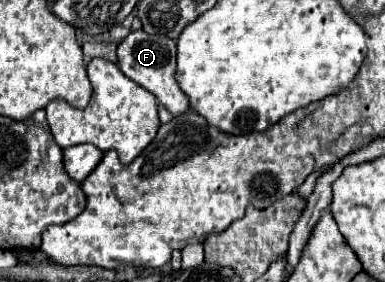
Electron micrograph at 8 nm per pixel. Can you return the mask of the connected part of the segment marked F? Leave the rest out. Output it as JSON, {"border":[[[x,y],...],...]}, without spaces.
{"border":[[[143,30],[137,32],[129,32],[129,36],[125,40],[121,40],[119,48],[117,48],[117,58],[119,58],[119,68],[121,72],[131,78],[133,82],[137,82],[139,86],[143,86],[145,90],[149,90],[151,94],[155,94],[155,98],[173,114],[183,114],[189,110],[189,100],[185,96],[185,92],[179,88],[177,80],[175,80],[175,64],[177,64],[177,44],[167,38],[167,36],[151,36]]]}

